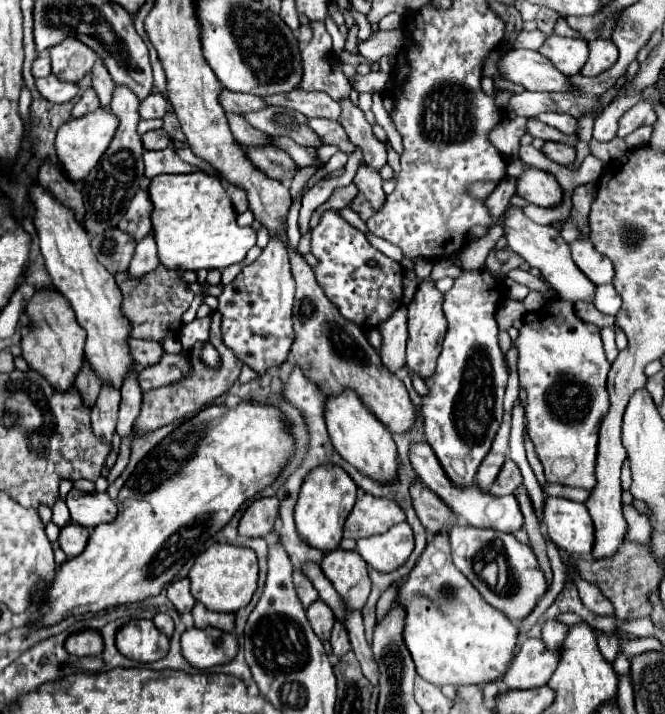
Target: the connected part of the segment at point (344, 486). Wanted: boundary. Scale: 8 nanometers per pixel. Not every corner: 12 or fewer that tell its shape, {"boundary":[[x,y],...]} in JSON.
{"boundary":[[338,465],[312,469],[296,511],[298,535],[340,549],[356,483]]}

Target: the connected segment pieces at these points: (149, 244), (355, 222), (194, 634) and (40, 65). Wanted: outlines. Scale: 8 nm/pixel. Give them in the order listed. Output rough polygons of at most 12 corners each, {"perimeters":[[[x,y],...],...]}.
{"perimeters":[[[154,231],[136,245],[130,275],[158,267]],[[350,207],[340,209],[340,213],[352,227],[364,231],[366,223]],[[186,629],[182,655],[196,669],[234,659],[238,643],[220,629]],[[40,55],[34,61],[34,77],[46,77],[50,71],[50,57]]]}

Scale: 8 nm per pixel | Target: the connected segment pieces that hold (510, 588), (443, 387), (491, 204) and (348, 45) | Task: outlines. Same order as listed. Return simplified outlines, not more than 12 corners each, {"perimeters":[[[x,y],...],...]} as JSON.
{"perimeters":[[[458,525],[454,565],[522,623],[550,583],[528,543]],[[462,271],[424,381],[426,441],[474,481],[508,383],[494,315],[504,281]],[[506,177],[486,199],[498,221],[516,193],[516,179]],[[356,23],[348,32],[344,49],[358,54]]]}

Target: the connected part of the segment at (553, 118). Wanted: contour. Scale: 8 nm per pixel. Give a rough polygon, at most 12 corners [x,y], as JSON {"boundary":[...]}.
{"boundary":[[542,113],[538,119],[562,133],[576,133],[576,119],[562,113]]}

